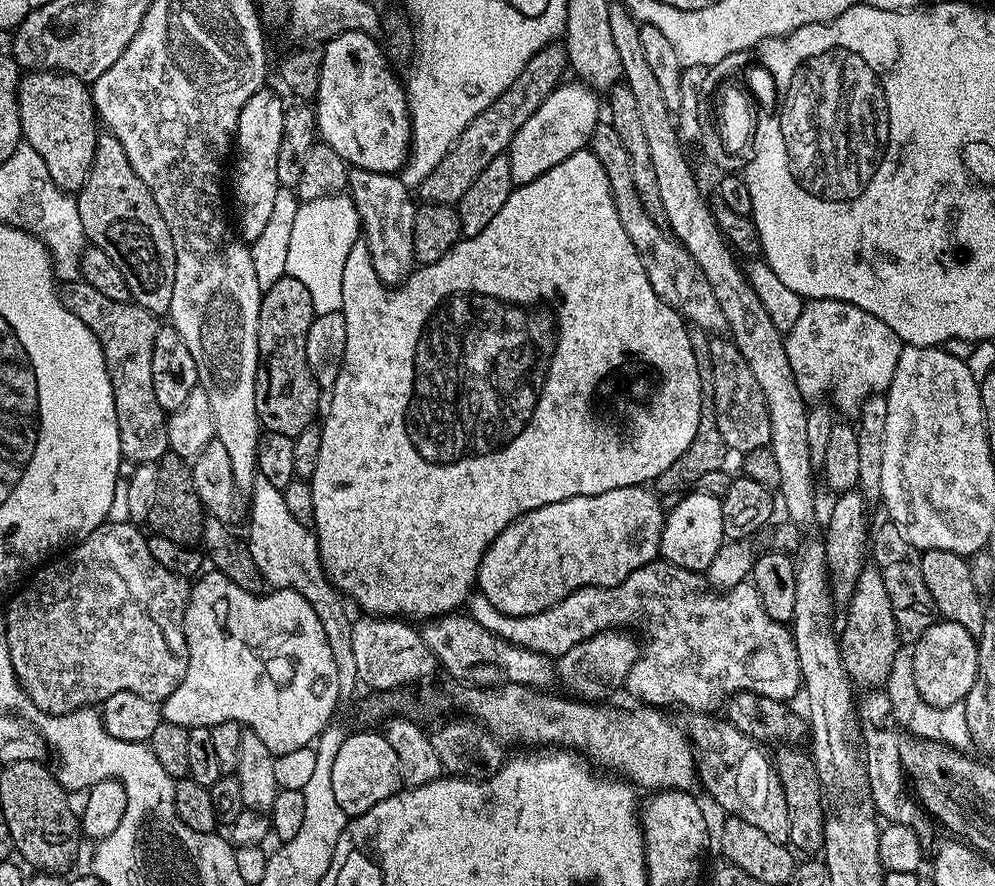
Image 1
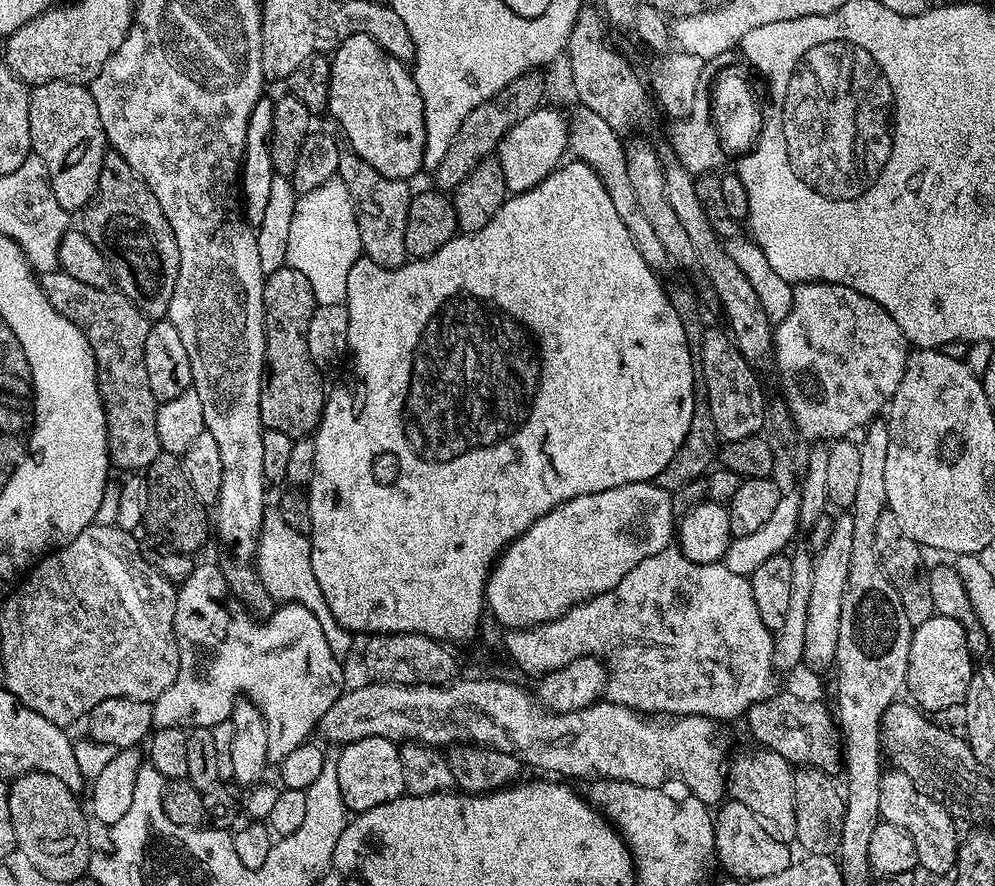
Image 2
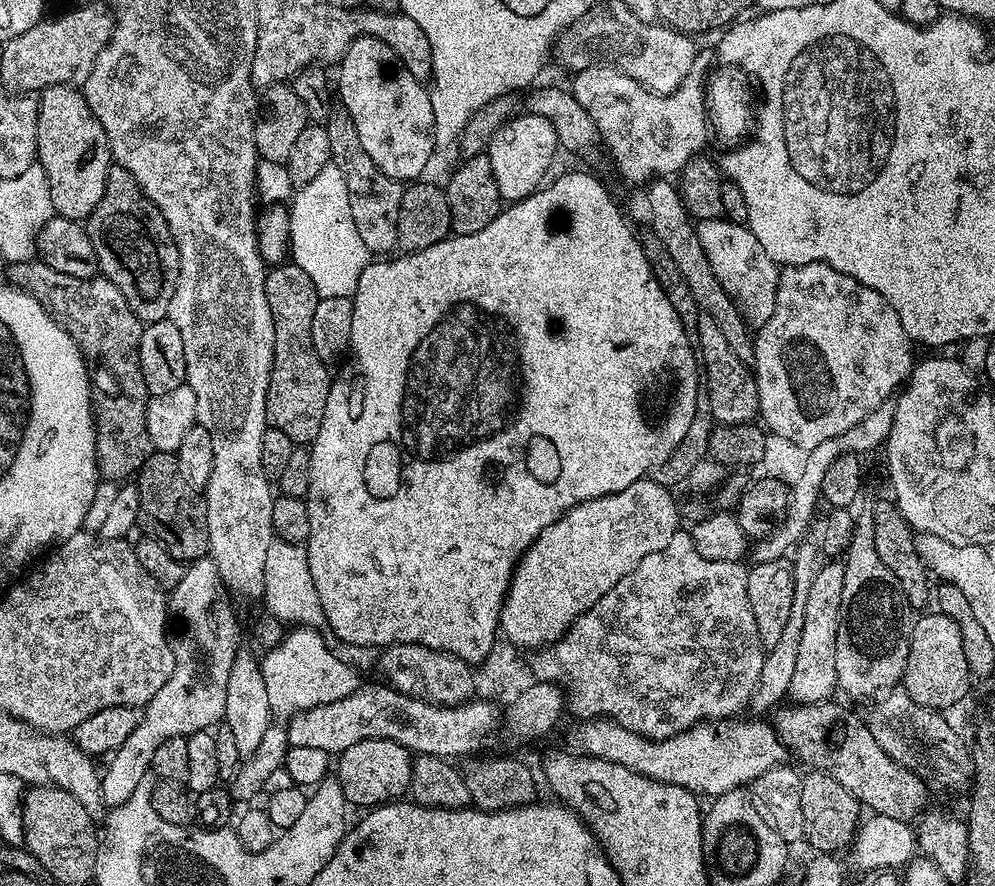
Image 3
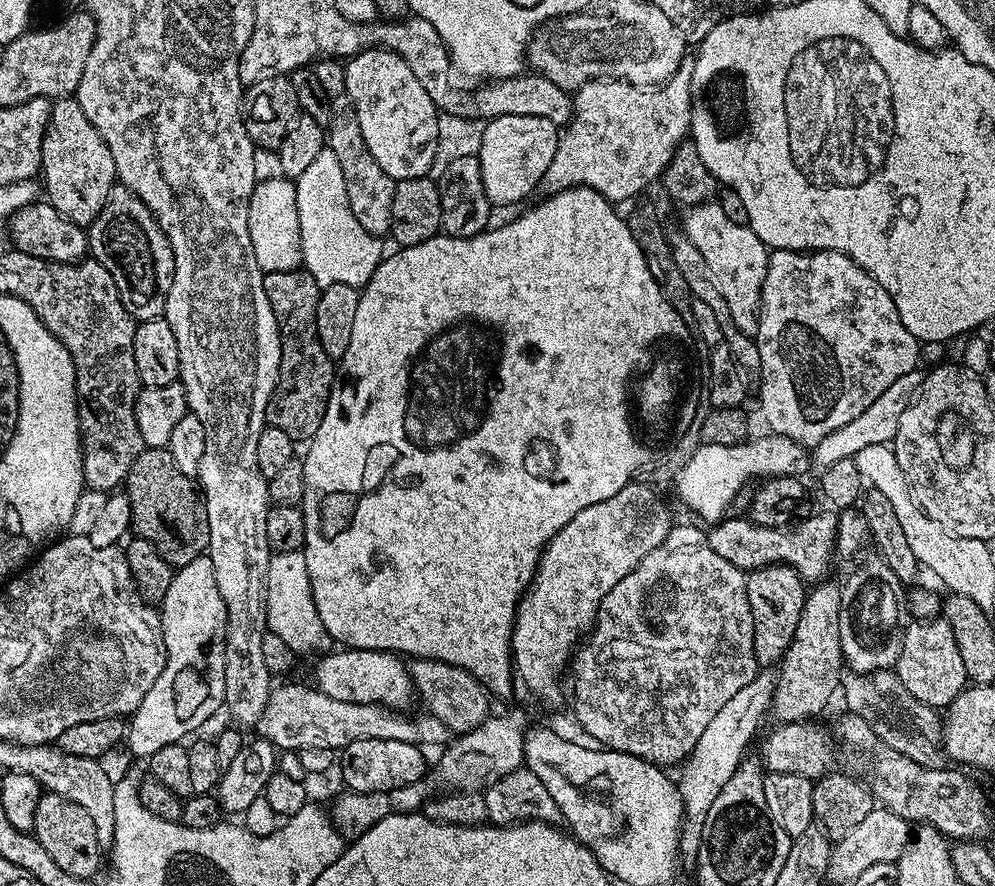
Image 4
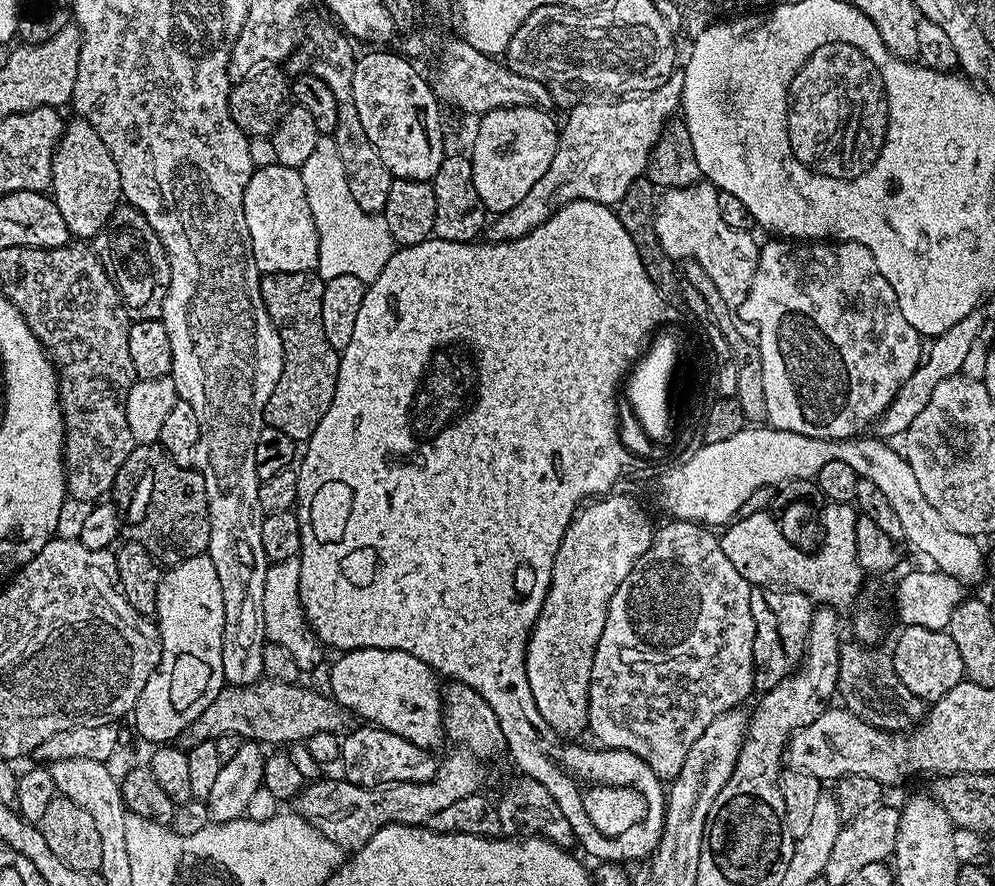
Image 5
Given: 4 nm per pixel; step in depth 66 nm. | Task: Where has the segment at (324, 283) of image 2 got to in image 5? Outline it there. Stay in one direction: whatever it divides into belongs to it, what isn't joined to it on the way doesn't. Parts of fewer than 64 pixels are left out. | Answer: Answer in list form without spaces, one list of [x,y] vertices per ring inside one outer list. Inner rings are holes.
[[[321,136],[318,146],[310,153],[310,158],[298,169],[302,178],[302,186],[306,186],[306,202],[310,206],[310,214],[314,218],[314,226],[318,234],[318,262],[315,271],[321,280],[342,278],[342,274],[350,274],[354,278],[371,282],[382,274],[382,266],[390,262],[394,251],[394,241],[386,226],[383,215],[362,210],[358,202],[354,202],[354,194],[350,194],[350,186],[346,186],[346,169],[342,167],[342,158],[338,158],[338,146],[332,136]]]

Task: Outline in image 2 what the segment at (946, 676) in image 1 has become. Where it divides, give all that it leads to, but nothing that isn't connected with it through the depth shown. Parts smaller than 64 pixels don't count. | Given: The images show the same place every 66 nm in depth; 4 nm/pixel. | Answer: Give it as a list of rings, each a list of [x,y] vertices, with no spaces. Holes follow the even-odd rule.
[[[933,614],[930,618],[926,618],[926,622],[922,622],[921,624],[915,625],[912,629],[912,641],[910,642],[910,652],[909,652],[909,666],[908,666],[908,676],[906,683],[906,692],[912,697],[910,697],[911,703],[915,705],[915,707],[923,710],[928,714],[936,714],[932,712],[944,712],[947,708],[952,708],[955,706],[963,705],[964,699],[966,698],[966,690],[970,686],[970,678],[972,677],[972,673],[974,671],[974,657],[970,654],[970,650],[966,646],[966,634],[968,630],[961,626],[958,622],[954,622],[954,618],[946,618],[945,616],[939,614]]]

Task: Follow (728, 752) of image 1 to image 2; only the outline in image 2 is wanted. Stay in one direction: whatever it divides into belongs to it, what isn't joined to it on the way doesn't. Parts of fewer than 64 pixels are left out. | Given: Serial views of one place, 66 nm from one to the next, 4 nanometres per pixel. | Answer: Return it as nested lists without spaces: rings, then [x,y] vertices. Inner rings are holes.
[[[756,750],[753,756],[740,756],[726,768],[727,795],[746,805],[776,839],[787,845],[796,838],[793,775],[793,765],[782,758],[782,754],[767,750]]]

